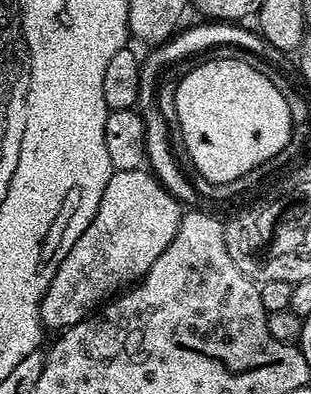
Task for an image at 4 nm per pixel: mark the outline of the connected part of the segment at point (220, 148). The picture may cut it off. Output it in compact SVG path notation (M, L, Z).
M215 56L211 61L205 60L199 60L198 66L192 71L188 71L188 75L184 75L178 81L175 95L176 113L179 116L180 129L184 135L184 144L188 149L188 155L191 156L193 172L212 184L228 184L230 181L239 180L242 176L248 175L254 168L260 168L262 164L272 159L278 152L283 151L292 134L292 122L288 103L284 103L284 95L280 95L278 88L264 75L260 75L260 71L256 71L256 67L249 60L247 62L242 61L241 56L229 57L228 59L220 59Z

